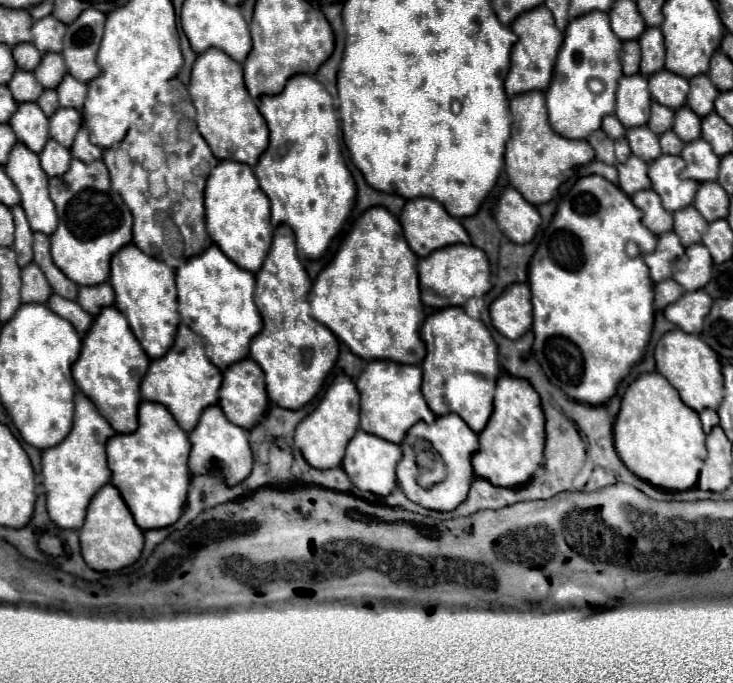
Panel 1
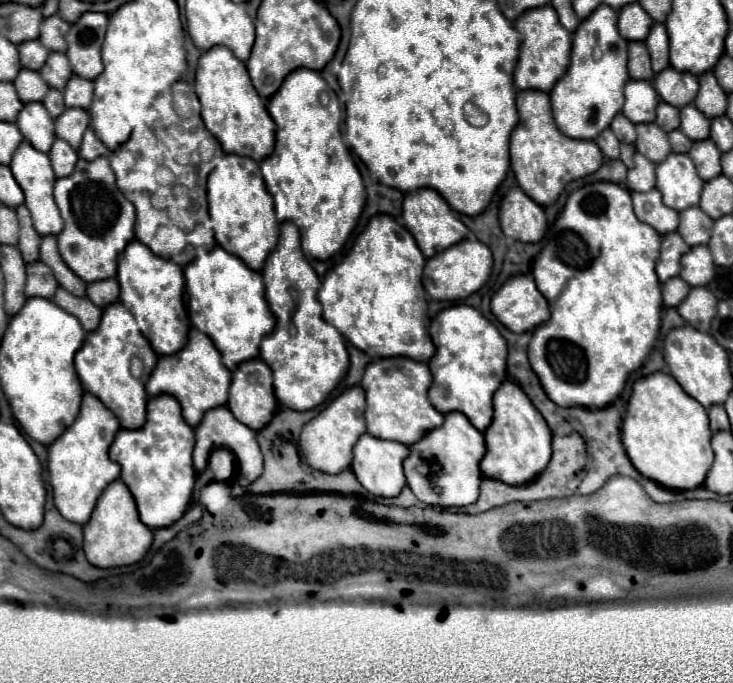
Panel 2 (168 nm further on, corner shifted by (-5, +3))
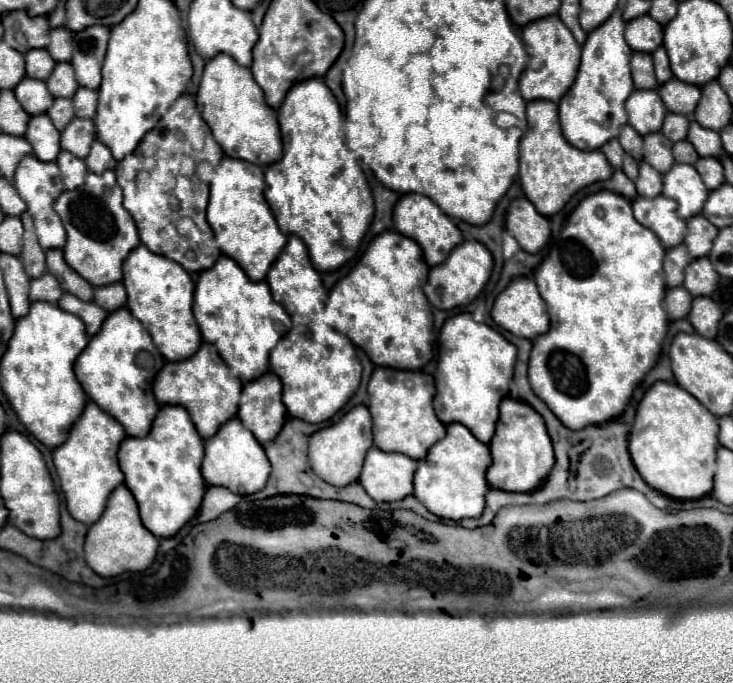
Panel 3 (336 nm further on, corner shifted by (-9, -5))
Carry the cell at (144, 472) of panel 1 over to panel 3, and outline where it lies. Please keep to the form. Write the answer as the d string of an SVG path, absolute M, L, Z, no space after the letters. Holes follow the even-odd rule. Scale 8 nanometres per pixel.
M162 405L144 439L126 437L122 441L118 461L128 481L126 487L138 501L142 523L156 537L174 537L184 523L197 515L206 491L206 483L200 475L202 457L204 441L180 405Z

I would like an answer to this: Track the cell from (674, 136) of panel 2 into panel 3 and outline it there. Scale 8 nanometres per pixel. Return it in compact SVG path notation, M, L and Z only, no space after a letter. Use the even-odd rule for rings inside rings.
M678 141L678 143L674 143L674 159L678 161L678 163L690 163L690 165L694 165L696 161L698 161L698 153L696 153L696 149L690 145L690 141Z

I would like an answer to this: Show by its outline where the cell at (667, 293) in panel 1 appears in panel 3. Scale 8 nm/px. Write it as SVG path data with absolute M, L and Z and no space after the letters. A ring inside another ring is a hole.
M684 287L668 289L668 291L666 291L664 307L666 307L666 313L668 313L670 321L684 319L684 317L688 315L688 311L690 311L690 305L692 305L692 295L686 293Z

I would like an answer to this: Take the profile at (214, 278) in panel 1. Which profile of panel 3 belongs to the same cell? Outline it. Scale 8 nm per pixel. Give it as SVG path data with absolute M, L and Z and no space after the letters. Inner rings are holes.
M226 255L200 273L192 309L202 339L218 349L220 357L242 383L252 381L270 369L270 351L292 329L290 315L272 299L266 281L250 281L240 265Z

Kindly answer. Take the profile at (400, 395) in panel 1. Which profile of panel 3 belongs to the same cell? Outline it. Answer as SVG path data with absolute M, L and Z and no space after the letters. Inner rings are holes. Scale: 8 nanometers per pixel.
M376 367L372 379L368 383L370 395L370 413L372 413L372 433L374 445L382 451L396 451L404 453L412 459L426 457L428 449L446 437L446 425L438 421L432 397L436 393L432 375L424 371L404 371L404 369L390 369L390 367Z

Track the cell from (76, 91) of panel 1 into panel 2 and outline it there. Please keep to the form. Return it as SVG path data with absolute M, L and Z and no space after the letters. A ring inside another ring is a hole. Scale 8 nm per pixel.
M72 75L66 89L64 89L66 107L88 109L92 95L94 95L94 83L90 79L84 79L84 77L78 77L78 75Z

